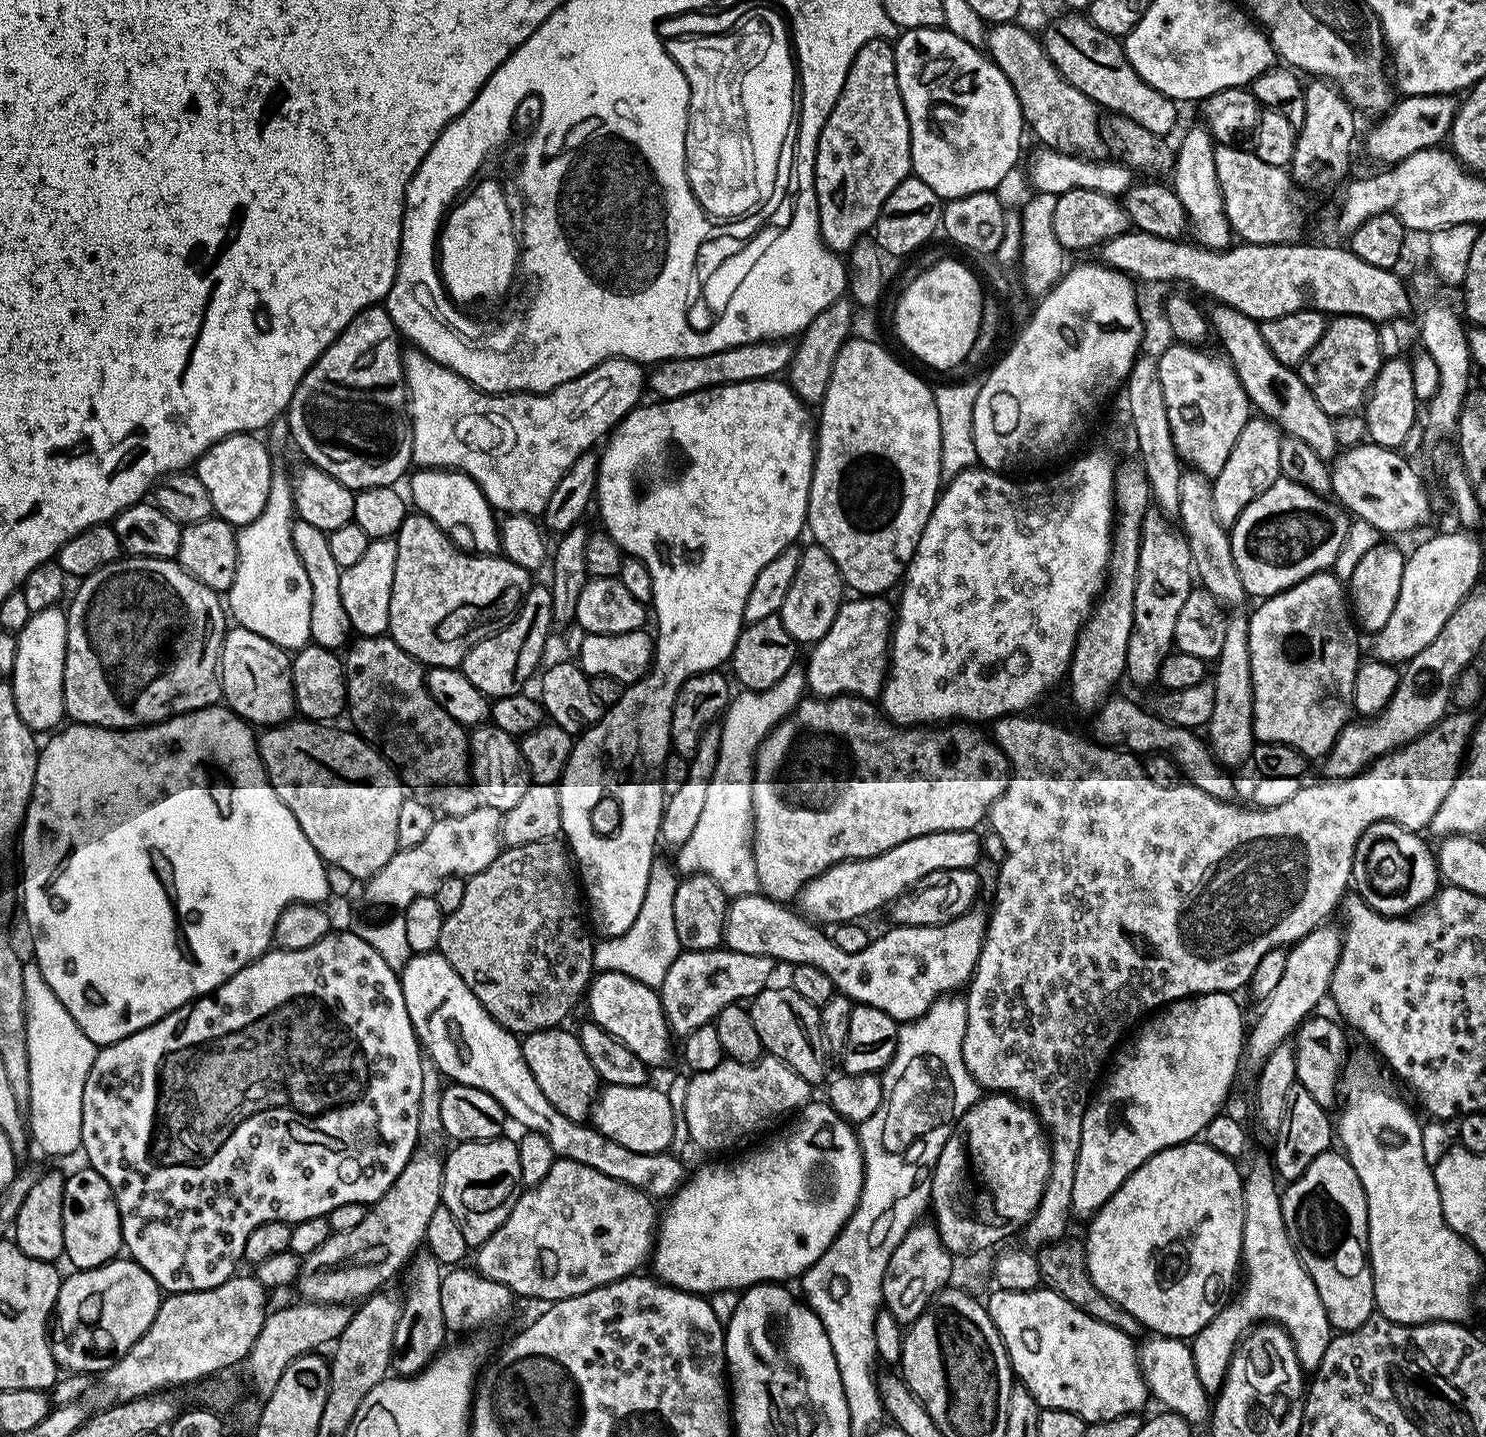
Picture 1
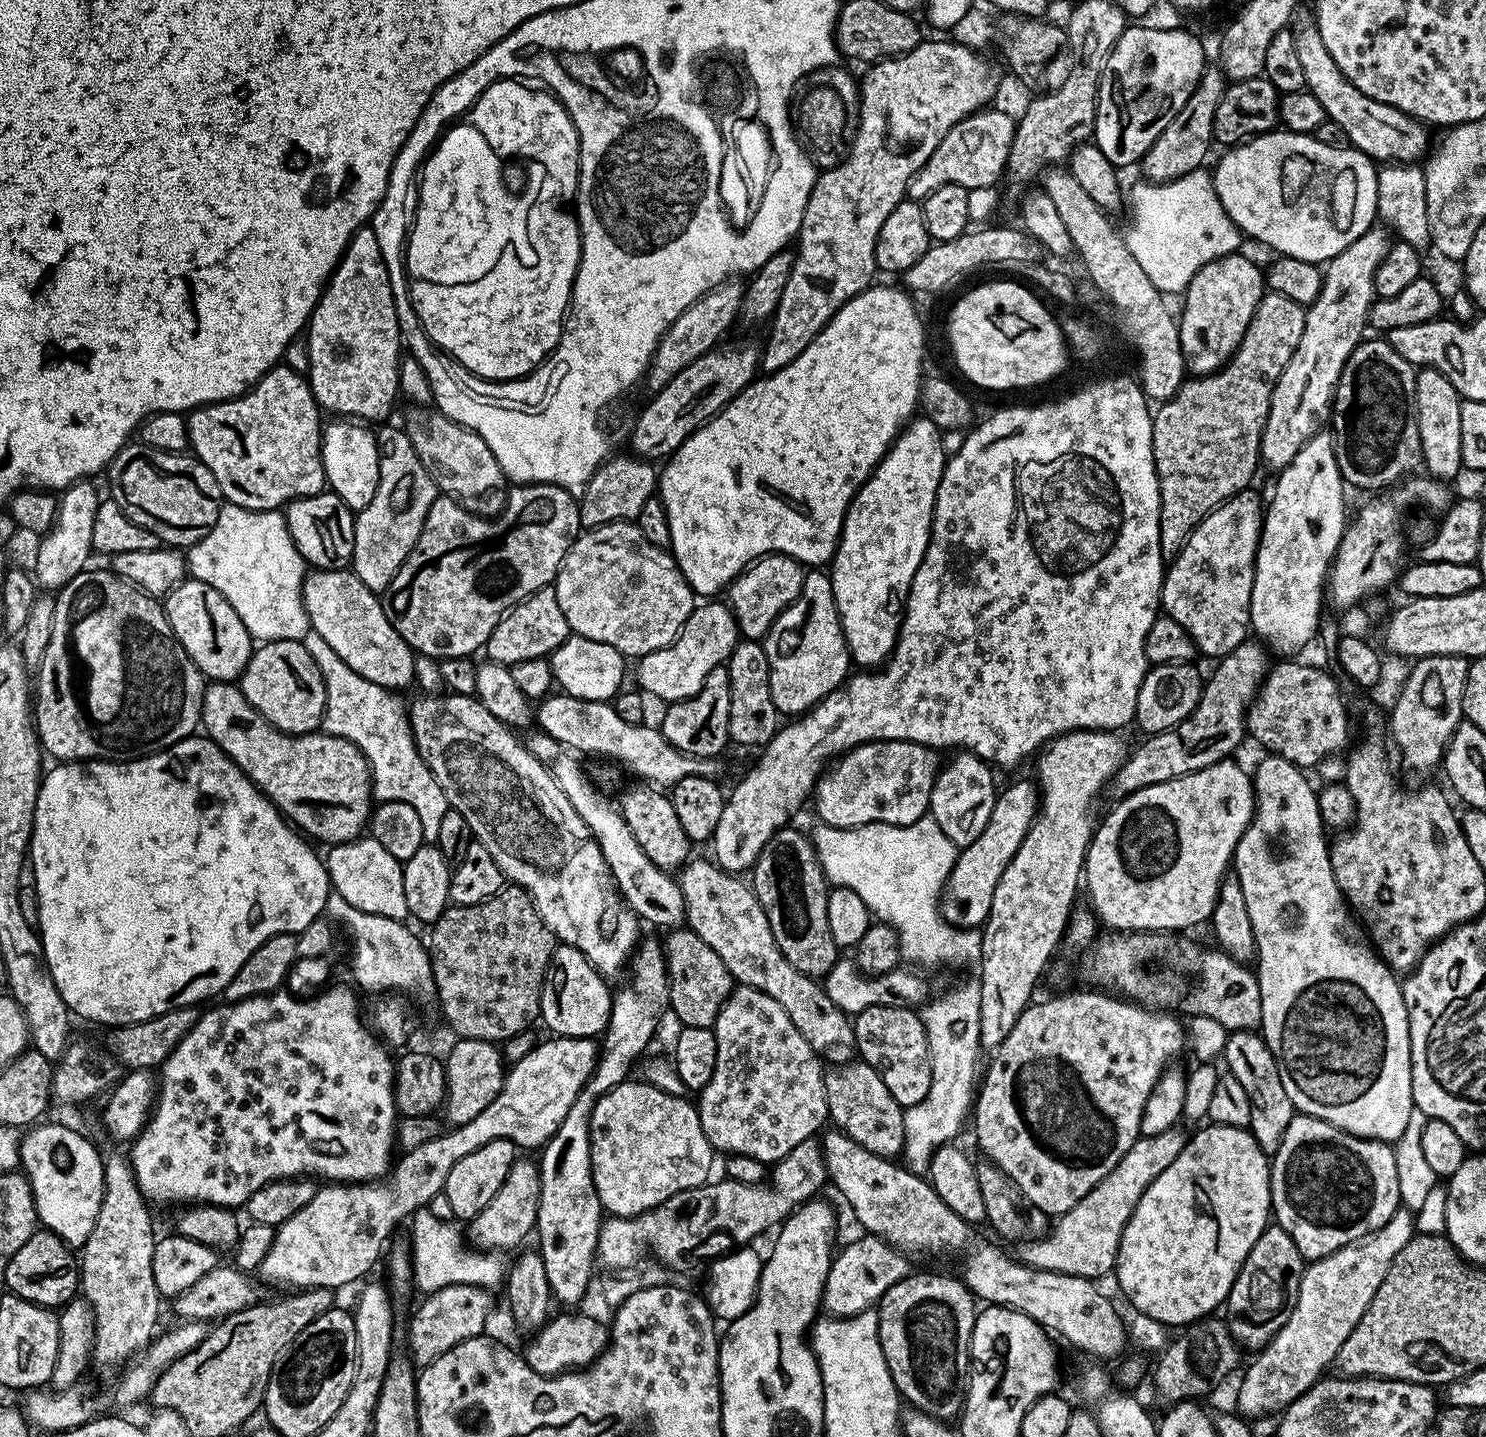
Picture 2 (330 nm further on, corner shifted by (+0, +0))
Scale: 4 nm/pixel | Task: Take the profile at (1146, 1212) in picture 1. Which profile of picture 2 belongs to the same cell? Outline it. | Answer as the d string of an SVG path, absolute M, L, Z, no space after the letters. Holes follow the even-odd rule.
M1221 1124L1207 1126L1185 1143L1182 1154L1150 1182L1146 1194L1134 1206L1122 1242L1118 1246L1114 1269L1126 1297L1150 1318L1167 1326L1187 1326L1207 1317L1223 1305L1246 1254L1258 1242L1270 1223L1272 1211L1272 1177L1270 1160L1258 1146L1251 1131L1227 1128Z

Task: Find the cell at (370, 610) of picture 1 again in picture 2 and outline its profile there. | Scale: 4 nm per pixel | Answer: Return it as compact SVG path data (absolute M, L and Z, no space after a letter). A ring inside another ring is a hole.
M403 427L382 429L378 432L378 440L382 445L378 490L374 490L370 506L355 513L354 554L350 568L369 590L383 594L390 582L394 582L394 574L398 574L402 562L406 562L410 550L418 542L426 514L437 498L438 489L422 466Z

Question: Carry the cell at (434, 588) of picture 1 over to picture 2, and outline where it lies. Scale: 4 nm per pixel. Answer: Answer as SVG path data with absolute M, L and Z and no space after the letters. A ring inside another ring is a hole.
M521 484L513 487L508 493L508 501L499 518L476 516L448 496L437 495L435 502L432 503L430 510L426 514L426 522L418 542L410 550L406 562L402 562L398 574L394 574L394 582L390 582L390 586L382 594L386 618L390 618L394 630L398 630L398 634L402 634L402 638L410 645L413 653L421 656L433 656L438 661L458 658L459 656L471 657L476 654L472 652L477 651L479 653L483 649L485 642L488 641L490 634L494 630L494 626L498 626L498 622L509 608L513 608L515 604L519 604L521 600L531 596L533 592L549 587L555 581L558 570L568 553L568 547L580 535L581 531L580 505L577 497L573 493L566 491L566 489L559 488L553 484Z

